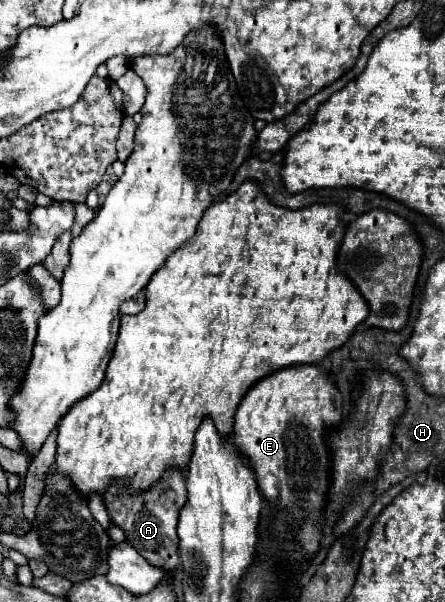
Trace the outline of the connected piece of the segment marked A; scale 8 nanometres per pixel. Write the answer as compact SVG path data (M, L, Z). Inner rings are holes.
M180 471L166 473L166 477L162 479L162 485L150 489L148 493L140 493L140 495L122 493L120 495L118 491L110 491L104 495L104 503L114 525L118 525L126 533L128 543L140 555L144 555L152 565L164 567L170 573L174 573L180 567L176 525L178 525L178 513L186 503L186 483Z

